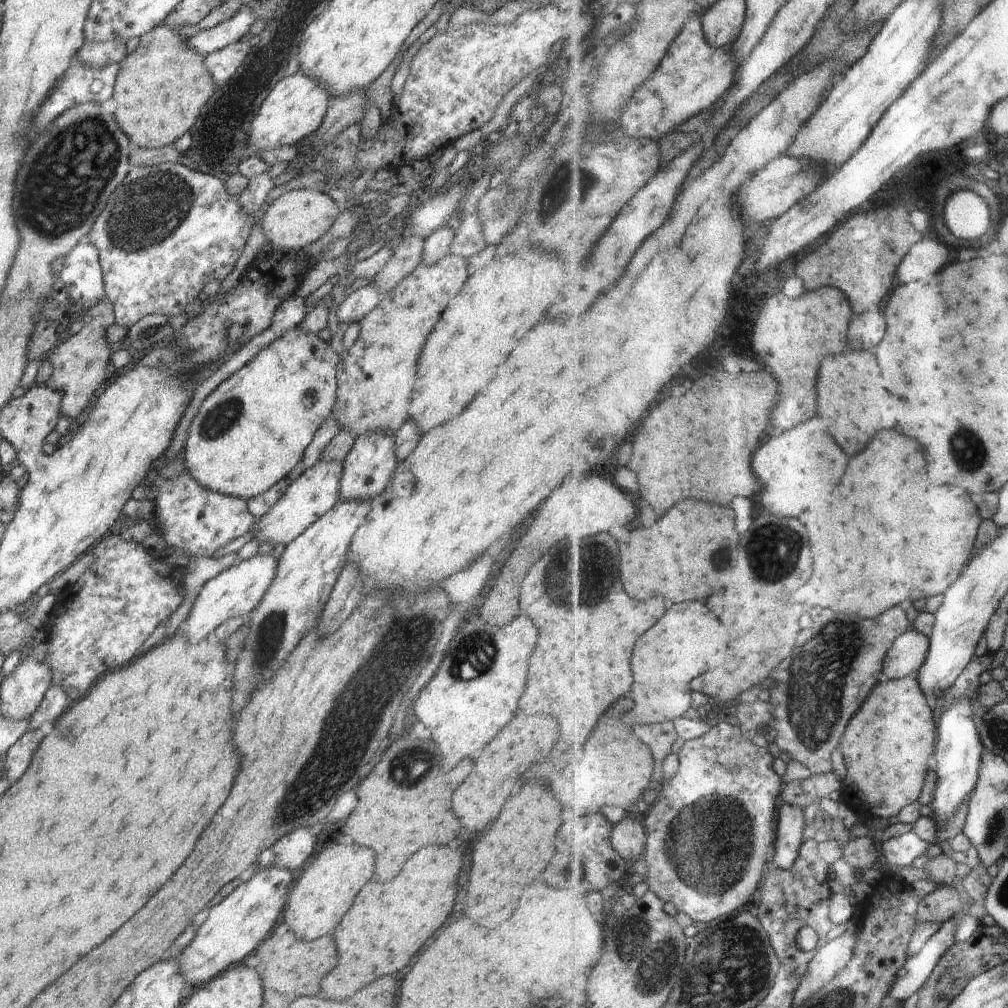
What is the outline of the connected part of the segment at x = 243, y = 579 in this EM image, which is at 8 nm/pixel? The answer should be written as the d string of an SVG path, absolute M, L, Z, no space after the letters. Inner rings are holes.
M258 554L249 560L240 560L234 567L206 582L179 631L182 636L186 634L188 644L198 644L211 632L214 633L223 623L243 620L248 617L249 613L262 602L264 594L268 592L268 588L275 578L278 561L271 554Z

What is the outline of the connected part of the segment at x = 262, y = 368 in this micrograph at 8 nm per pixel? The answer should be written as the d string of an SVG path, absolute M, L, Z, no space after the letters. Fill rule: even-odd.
M299 325L276 338L270 346L264 346L264 350L260 350L246 366L204 398L188 428L184 444L185 470L200 482L200 486L246 501L286 479L301 461L306 446L312 442L322 422L333 412L338 390L335 370L338 355L330 342L324 342L314 334L306 334Z

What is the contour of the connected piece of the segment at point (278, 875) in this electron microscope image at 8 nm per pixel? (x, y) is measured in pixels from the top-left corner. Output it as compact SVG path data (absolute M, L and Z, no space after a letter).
M270 866L248 882L242 882L222 902L209 908L206 921L198 928L196 938L178 957L180 974L188 987L196 989L204 982L210 982L222 974L228 966L243 962L244 957L251 955L259 945L268 938L274 924L283 917L284 908L290 894L290 884L297 877L294 870Z

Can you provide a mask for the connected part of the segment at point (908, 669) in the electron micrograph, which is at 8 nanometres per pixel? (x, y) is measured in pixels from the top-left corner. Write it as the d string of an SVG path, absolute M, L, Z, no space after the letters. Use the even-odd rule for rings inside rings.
M907 632L903 636L896 640L887 658L885 670L890 678L906 678L912 672L920 672L930 652L930 636L922 632Z

